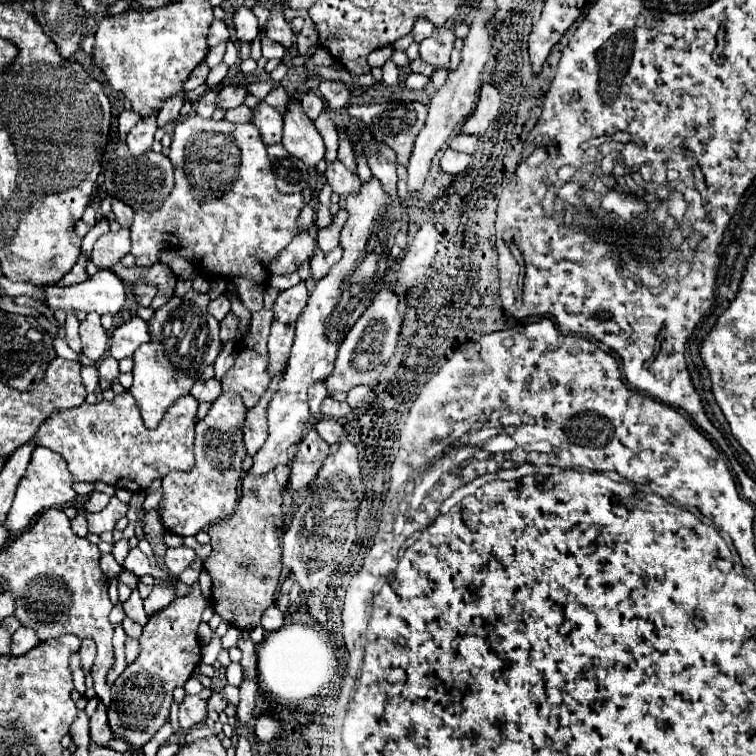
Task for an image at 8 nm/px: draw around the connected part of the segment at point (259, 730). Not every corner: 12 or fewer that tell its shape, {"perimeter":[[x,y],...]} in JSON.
{"perimeter":[[272,717],[256,721],[254,735],[272,741]]}

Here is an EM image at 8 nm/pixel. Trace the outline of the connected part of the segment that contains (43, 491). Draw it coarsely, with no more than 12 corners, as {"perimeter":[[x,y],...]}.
{"perimeter":[[38,447],[20,479],[4,527],[76,497],[66,461]]}

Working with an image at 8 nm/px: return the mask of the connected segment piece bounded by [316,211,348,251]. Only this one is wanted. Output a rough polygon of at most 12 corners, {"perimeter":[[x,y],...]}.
{"perimeter":[[346,211],[334,215],[332,225],[318,231],[318,247],[332,251],[338,247]]}

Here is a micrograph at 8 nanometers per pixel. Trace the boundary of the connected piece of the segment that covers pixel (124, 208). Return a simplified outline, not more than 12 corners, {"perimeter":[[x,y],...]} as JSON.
{"perimeter":[[112,201],[112,211],[122,227],[132,225],[132,207]]}

